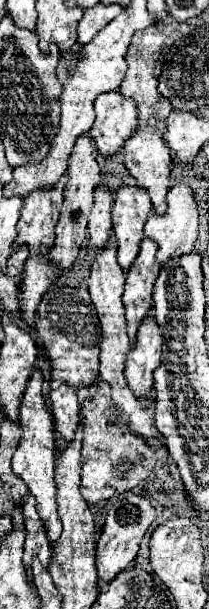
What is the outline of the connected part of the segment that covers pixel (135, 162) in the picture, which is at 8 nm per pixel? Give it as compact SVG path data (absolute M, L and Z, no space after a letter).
M165 21L159 25L151 25L139 33L135 33L133 43L129 47L127 53L127 75L119 87L119 93L123 97L131 97L137 105L137 119L139 119L139 127L135 131L135 137L123 147L123 155L125 155L125 167L127 173L135 179L137 187L143 187L153 205L155 205L155 213L157 215L165 215L167 211L167 191L169 191L169 173L171 173L171 153L169 149L163 145L161 141L161 133L165 129L165 119L169 117L169 113L173 111L171 103L157 91L157 81L159 81L159 73L161 73L161 61L163 61L163 53L167 53L167 49L179 41L181 37L189 35L193 31L193 25L183 25L177 21Z

